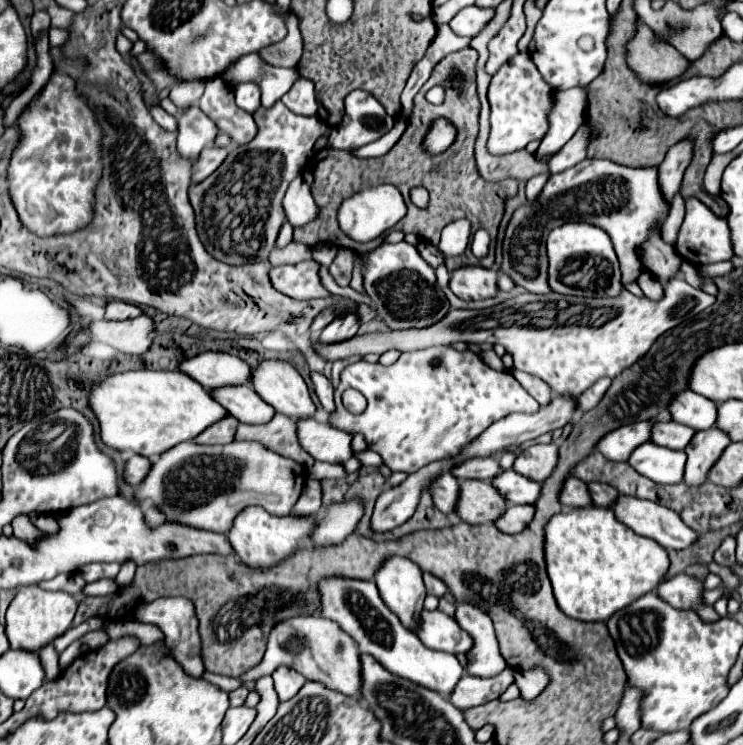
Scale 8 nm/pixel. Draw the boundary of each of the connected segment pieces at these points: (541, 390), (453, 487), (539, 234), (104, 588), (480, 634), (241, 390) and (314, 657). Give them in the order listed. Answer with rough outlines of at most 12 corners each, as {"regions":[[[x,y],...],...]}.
{"regions":[[[512,370],[512,376],[546,406],[552,390],[540,378]],[[442,472],[428,492],[434,506],[456,522],[458,480]],[[584,160],[552,174],[504,230],[500,270],[548,294],[546,234],[608,232],[634,282],[668,214],[658,168]],[[108,578],[86,584],[84,596],[108,596],[118,590],[116,580]],[[456,604],[454,620],[474,640],[466,672],[500,674],[502,660],[490,616]],[[250,384],[210,392],[244,424],[266,424],[274,408]],[[278,622],[262,662],[280,664],[342,694],[360,696],[360,652],[336,622]]]}

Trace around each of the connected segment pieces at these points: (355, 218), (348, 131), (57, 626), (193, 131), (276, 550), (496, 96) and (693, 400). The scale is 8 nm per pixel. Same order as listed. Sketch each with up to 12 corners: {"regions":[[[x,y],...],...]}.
{"regions":[[[380,184],[346,198],[338,224],[352,240],[390,230],[406,204]],[[364,90],[346,98],[330,148],[354,150],[394,126]],[[20,588],[6,612],[10,648],[40,650],[72,626],[68,592]],[[198,106],[178,120],[178,154],[194,162],[216,124]],[[248,506],[228,540],[248,566],[270,568],[310,538],[316,516],[276,518]],[[518,52],[488,88],[488,150],[508,154],[548,130],[552,90]],[[682,390],[668,406],[678,424],[708,430],[716,404]]]}

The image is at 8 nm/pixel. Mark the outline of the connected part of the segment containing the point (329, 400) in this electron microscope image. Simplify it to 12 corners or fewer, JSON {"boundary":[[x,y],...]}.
{"boundary":[[312,372],[314,390],[328,414],[334,412],[334,388],[326,376]]}

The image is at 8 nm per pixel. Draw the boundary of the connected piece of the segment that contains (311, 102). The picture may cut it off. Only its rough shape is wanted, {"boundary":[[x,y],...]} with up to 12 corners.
{"boundary":[[302,76],[281,101],[296,114],[314,116],[314,82]]}

